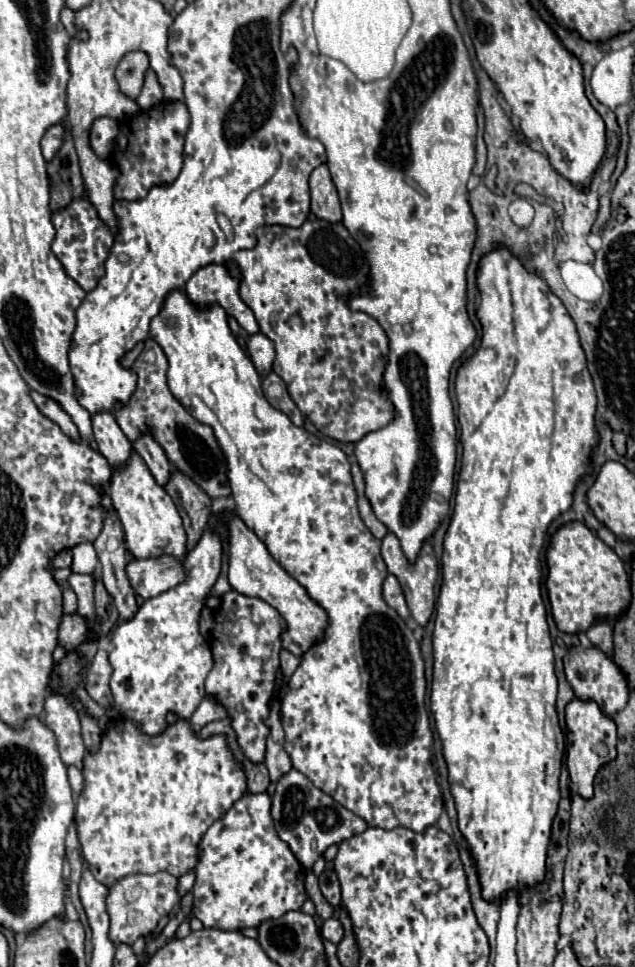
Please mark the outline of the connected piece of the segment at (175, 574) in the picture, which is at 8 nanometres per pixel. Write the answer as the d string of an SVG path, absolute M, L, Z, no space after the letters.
M161 556L153 560L131 558L127 564L127 574L133 590L141 598L153 598L185 580L183 564L171 556Z

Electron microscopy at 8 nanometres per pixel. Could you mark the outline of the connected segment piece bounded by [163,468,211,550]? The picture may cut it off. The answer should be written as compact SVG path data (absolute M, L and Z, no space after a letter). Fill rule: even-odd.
M173 468L169 482L163 486L165 492L173 498L187 532L187 548L193 550L201 538L207 520L211 516L211 498L189 478Z

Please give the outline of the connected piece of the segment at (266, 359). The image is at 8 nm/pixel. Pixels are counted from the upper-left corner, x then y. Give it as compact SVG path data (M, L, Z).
M253 334L253 336L247 338L247 348L249 348L249 354L251 354L251 360L253 360L255 368L263 370L263 372L269 372L271 364L273 364L273 358L275 358L273 342L263 334Z

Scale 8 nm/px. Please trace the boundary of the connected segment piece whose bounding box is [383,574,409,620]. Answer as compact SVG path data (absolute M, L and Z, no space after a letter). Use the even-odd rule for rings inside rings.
M389 574L383 582L383 598L385 602L397 610L397 614L407 620L409 618L409 610L407 610L407 604L405 604L405 598L403 598L403 592L401 592L401 586L399 586L399 580Z

